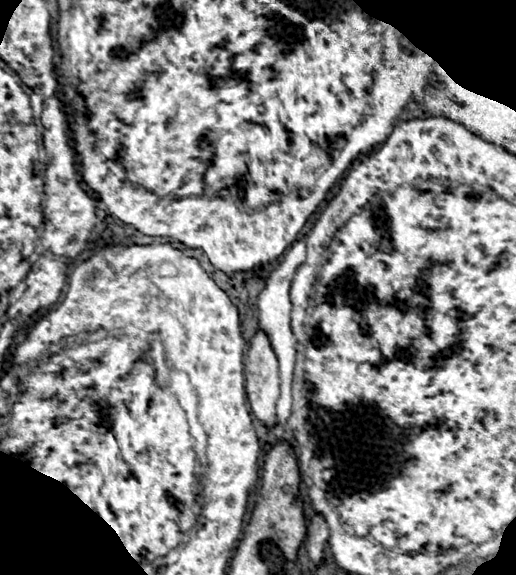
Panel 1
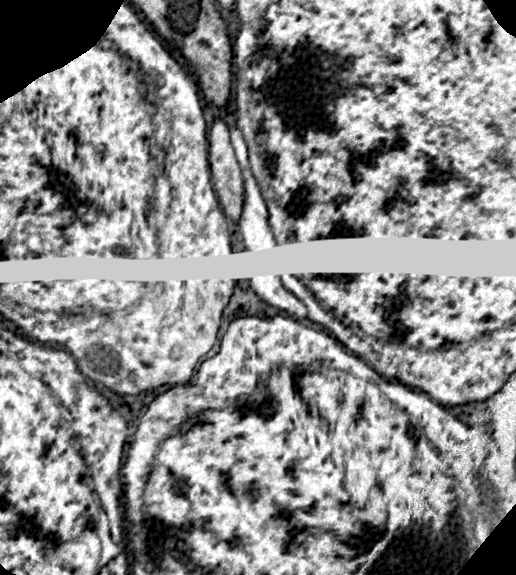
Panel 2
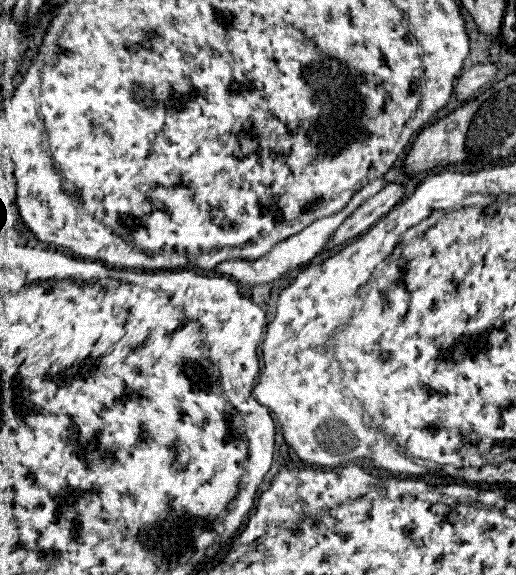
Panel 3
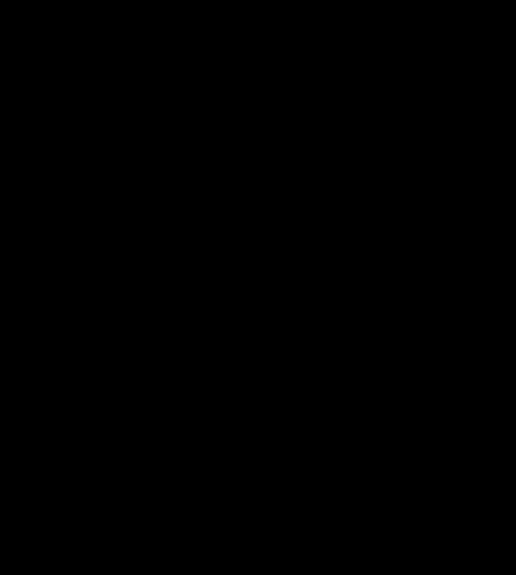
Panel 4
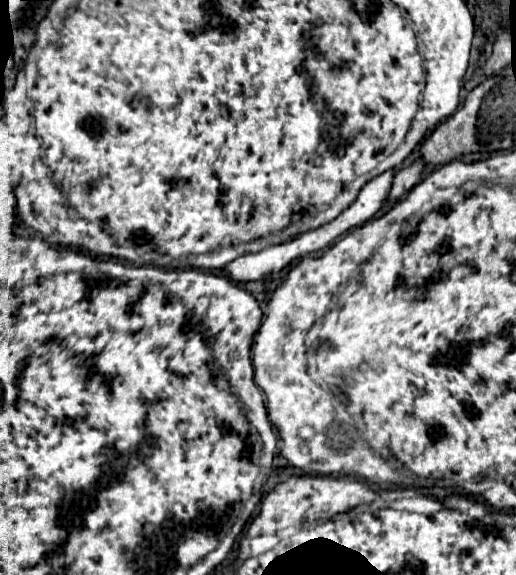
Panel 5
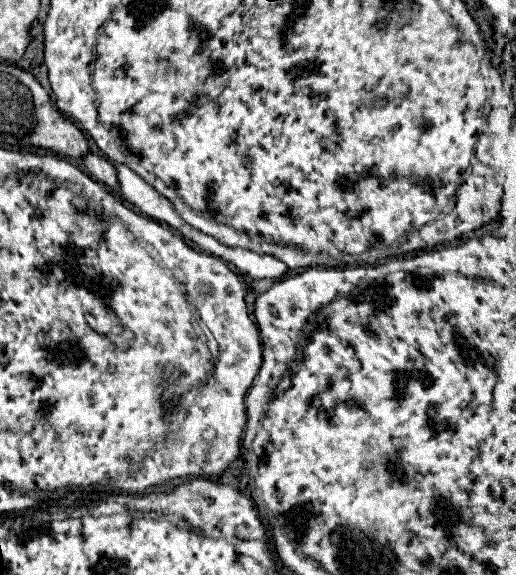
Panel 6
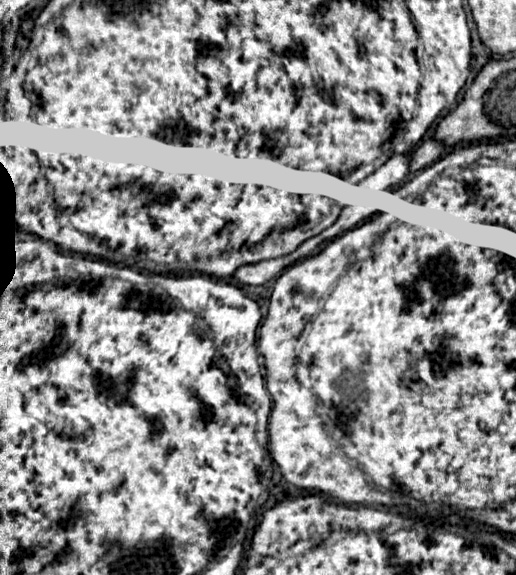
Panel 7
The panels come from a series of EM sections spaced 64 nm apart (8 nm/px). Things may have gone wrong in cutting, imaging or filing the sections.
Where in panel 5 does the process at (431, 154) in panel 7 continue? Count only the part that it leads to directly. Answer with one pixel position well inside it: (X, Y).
(405, 180)

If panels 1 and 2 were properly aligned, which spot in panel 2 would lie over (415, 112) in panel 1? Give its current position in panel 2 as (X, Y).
(463, 413)

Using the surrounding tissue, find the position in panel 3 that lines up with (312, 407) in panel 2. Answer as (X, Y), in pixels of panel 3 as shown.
(145, 337)

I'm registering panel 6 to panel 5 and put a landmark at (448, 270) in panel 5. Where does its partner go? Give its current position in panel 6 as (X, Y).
(67, 270)

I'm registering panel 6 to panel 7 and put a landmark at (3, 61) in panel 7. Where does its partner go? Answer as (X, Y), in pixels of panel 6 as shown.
(514, 72)

